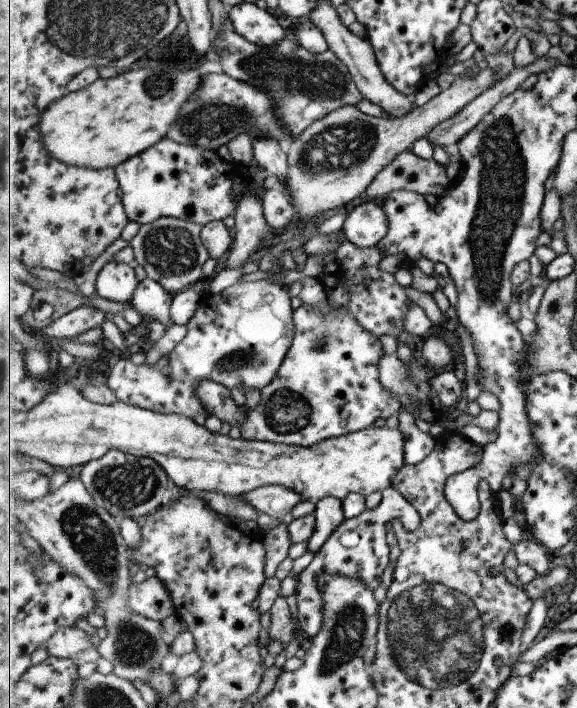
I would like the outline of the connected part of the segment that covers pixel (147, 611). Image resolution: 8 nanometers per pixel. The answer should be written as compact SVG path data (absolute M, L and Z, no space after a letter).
M158 576L149 577L131 587L129 608L145 618L163 620L175 614L174 601L166 584Z

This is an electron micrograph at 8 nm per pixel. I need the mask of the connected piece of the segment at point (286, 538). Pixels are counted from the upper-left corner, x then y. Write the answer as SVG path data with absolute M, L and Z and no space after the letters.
M283 522L265 535L267 578L273 578L275 576L275 570L279 568L279 564L289 558L292 544L289 527Z

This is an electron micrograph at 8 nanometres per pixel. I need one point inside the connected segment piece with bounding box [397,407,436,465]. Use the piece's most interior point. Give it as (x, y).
(419, 444)

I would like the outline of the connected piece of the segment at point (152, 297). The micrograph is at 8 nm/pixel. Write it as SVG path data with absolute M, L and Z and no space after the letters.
M147 277L140 282L138 290L132 298L133 308L143 316L143 319L157 320L166 324L173 323L171 306L174 295L165 290L163 284Z

